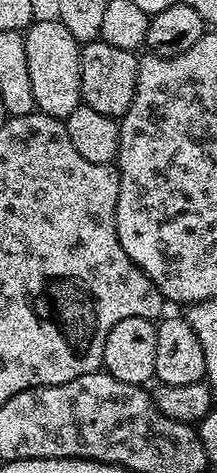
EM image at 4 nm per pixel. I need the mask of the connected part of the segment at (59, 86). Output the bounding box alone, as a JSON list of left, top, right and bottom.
[23,17,81,120]

